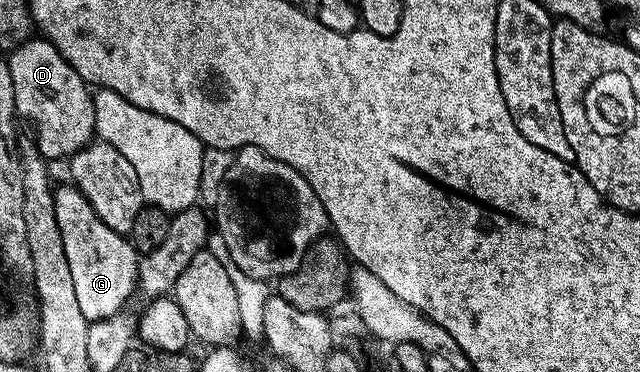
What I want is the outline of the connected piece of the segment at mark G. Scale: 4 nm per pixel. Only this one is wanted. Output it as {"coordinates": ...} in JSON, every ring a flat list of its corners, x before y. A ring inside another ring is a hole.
{"coordinates":[[71,183,57,184,54,192,54,215,58,215,58,231,62,231,62,247,66,247,66,260,70,262,70,275,74,278,74,291,78,294,78,307,91,323,121,312,124,300,138,285,138,254,131,242,115,233,90,207,86,195]]}

